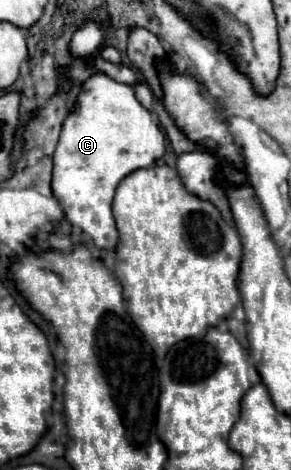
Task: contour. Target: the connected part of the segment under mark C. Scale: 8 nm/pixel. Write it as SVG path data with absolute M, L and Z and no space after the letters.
M94 73L82 85L82 91L76 99L74 111L66 117L60 133L60 141L54 153L54 173L52 173L52 191L54 197L60 201L64 215L74 227L80 227L88 233L96 247L100 249L114 249L118 241L118 231L112 215L112 199L118 183L132 171L140 167L152 167L166 151L164 133L160 131L158 123L152 121L152 113L142 107L136 99L134 89L130 85L118 83L104 73Z

